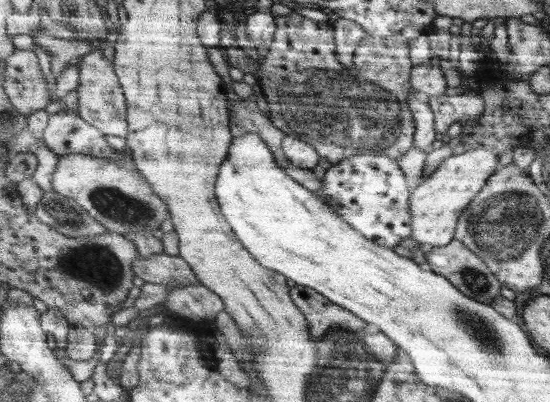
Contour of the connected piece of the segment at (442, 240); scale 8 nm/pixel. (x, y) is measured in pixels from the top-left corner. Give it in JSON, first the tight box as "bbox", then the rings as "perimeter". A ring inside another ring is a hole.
{"bbox":[411,147,500,246],"perimeter":[[[478,147],[476,150],[468,150],[462,153],[452,154],[440,163],[438,169],[430,176],[424,177],[419,186],[413,190],[411,196],[412,214],[412,238],[420,245],[430,244],[430,246],[446,246],[455,238],[455,230],[459,224],[459,216],[470,206],[472,199],[478,195],[487,185],[488,178],[491,178],[500,166],[496,152],[490,148]]]}

